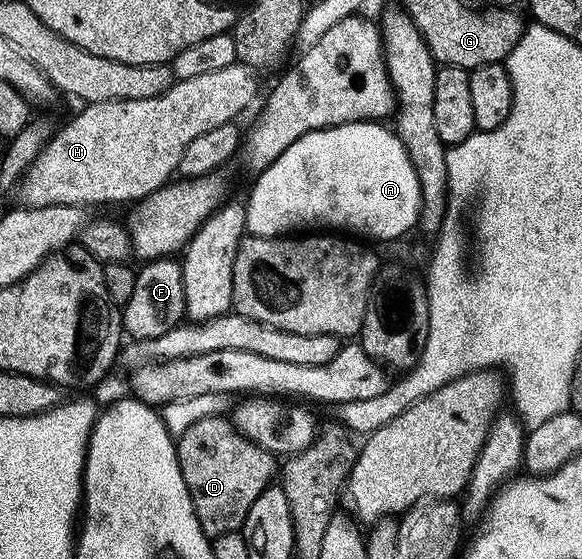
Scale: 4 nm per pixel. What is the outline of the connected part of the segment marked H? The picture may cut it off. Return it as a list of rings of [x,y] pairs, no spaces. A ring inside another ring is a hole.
[[[234,63],[228,68],[222,68],[217,72],[208,72],[207,75],[194,76],[189,80],[177,79],[170,86],[168,92],[162,93],[160,96],[152,97],[147,100],[120,100],[120,101],[98,101],[87,103],[82,112],[78,113],[68,124],[63,128],[55,129],[54,137],[50,139],[50,143],[38,153],[38,159],[28,168],[28,172],[23,176],[21,182],[16,187],[16,195],[18,194],[19,203],[22,206],[64,206],[74,205],[87,207],[88,204],[110,204],[118,202],[139,202],[150,195],[152,192],[159,190],[160,187],[177,173],[177,168],[180,162],[180,155],[188,148],[188,143],[191,140],[196,140],[201,133],[208,132],[209,129],[218,128],[221,124],[235,121],[237,115],[246,107],[248,107],[258,92],[257,75],[248,66],[243,66],[242,63]]]

